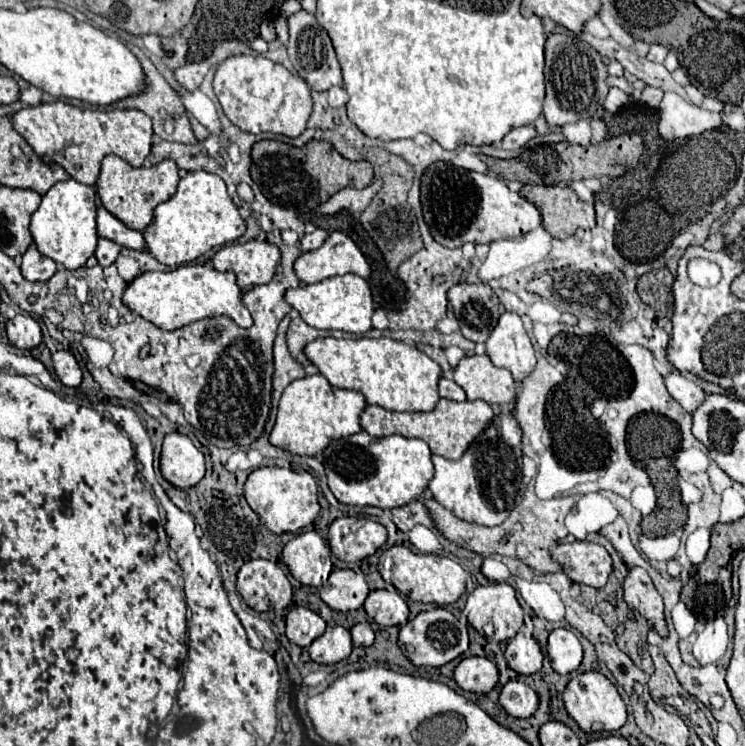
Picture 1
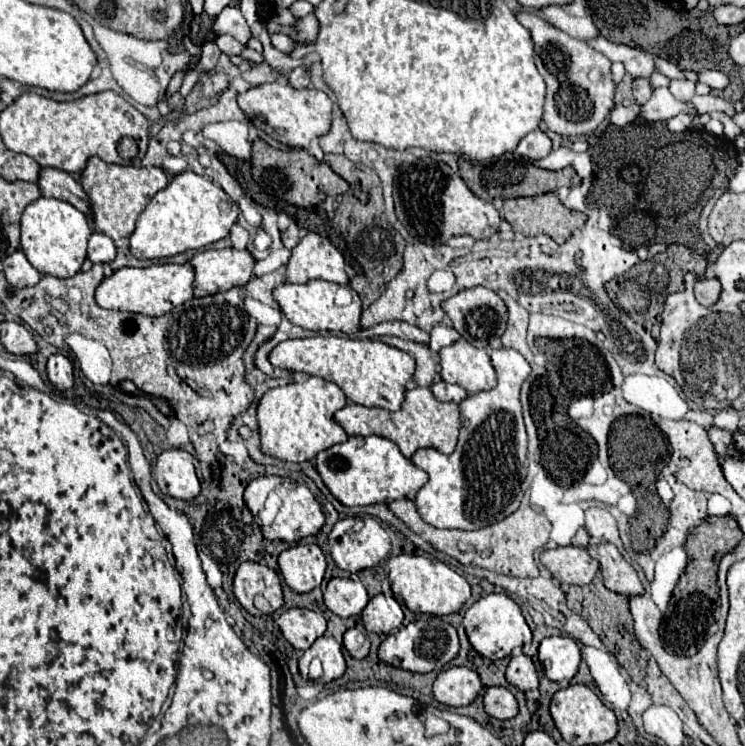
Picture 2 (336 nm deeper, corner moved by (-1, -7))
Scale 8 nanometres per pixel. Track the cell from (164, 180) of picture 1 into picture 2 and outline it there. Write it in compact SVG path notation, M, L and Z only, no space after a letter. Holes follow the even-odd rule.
M90 157L88 167L82 173L80 185L88 193L94 207L96 231L106 233L114 241L130 237L138 215L150 203L150 199L168 185L168 175L160 167L134 167L134 165L110 165L100 157Z

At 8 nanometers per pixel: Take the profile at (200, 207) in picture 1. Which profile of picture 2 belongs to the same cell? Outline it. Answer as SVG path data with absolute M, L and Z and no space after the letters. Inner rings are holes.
M184 171L176 175L166 189L158 191L152 201L146 205L146 209L140 213L136 221L136 229L130 235L130 251L138 259L168 259L178 253L184 253L188 249L202 249L206 245L212 245L224 237L230 235L232 225L238 217L238 203L234 203L222 187L218 187L214 181L196 175L194 171Z

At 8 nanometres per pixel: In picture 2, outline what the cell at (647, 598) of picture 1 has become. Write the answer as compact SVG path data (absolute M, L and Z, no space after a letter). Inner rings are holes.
M602 543L600 547L588 545L588 553L600 561L600 571L604 577L604 585L620 595L634 597L634 595L644 595L644 587L638 579L636 569L622 557L622 553L610 545Z

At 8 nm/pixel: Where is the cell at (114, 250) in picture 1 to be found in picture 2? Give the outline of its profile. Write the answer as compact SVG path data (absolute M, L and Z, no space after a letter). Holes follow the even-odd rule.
M92 233L88 241L88 259L92 263L112 263L116 259L114 241L104 233Z

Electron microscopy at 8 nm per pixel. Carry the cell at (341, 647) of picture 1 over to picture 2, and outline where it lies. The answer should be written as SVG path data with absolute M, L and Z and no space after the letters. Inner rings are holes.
M322 635L320 639L314 641L314 645L306 650L300 657L298 668L301 676L308 679L308 667L310 663L318 659L322 663L322 677L318 681L328 683L344 675L346 671L346 661L342 655L342 645L332 637L332 635Z

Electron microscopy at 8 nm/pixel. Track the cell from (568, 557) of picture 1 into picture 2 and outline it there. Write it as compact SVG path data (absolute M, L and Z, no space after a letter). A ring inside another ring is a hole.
M568 545L546 549L540 555L542 565L564 585L588 585L600 569L600 563L588 555L586 549Z

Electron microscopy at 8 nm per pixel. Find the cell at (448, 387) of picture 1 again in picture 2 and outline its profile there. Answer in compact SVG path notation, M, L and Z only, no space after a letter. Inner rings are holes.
M442 383L440 393L438 393L438 399L442 399L442 401L454 401L454 403L464 401L466 397L468 397L468 393L460 385L448 385L448 383Z

